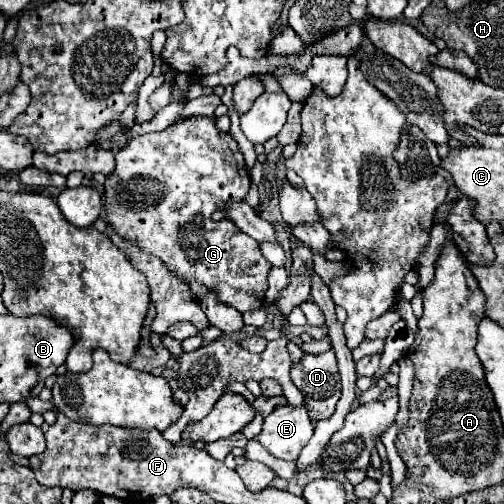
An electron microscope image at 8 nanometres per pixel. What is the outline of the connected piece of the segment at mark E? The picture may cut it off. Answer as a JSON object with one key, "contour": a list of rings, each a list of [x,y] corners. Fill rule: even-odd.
{"contour":[[[275,407],[263,421],[263,431],[255,437],[273,457],[295,461],[313,435],[305,407]]]}

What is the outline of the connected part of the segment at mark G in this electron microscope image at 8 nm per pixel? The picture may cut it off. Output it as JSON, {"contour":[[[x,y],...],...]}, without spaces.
{"contour":[[[215,115],[179,119],[161,133],[133,137],[125,149],[115,153],[115,171],[107,175],[103,189],[107,223],[123,239],[131,239],[145,253],[159,257],[181,281],[203,283],[219,301],[241,313],[261,307],[271,263],[263,257],[259,243],[251,241],[245,233],[239,233],[233,221],[213,221],[211,217],[223,201],[241,201],[251,189],[251,177],[243,161],[243,153],[239,157],[237,141],[229,133],[219,131]]]}

